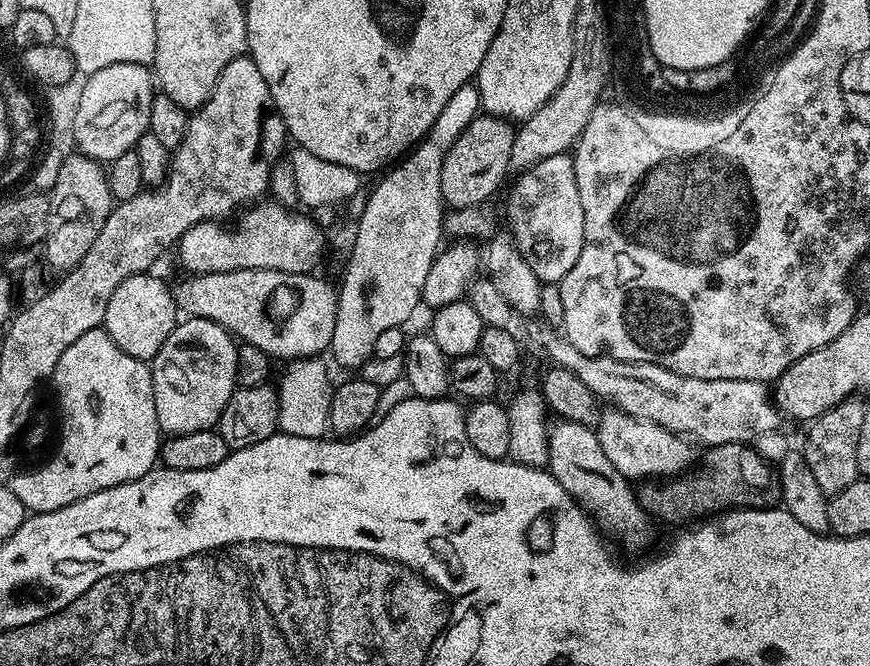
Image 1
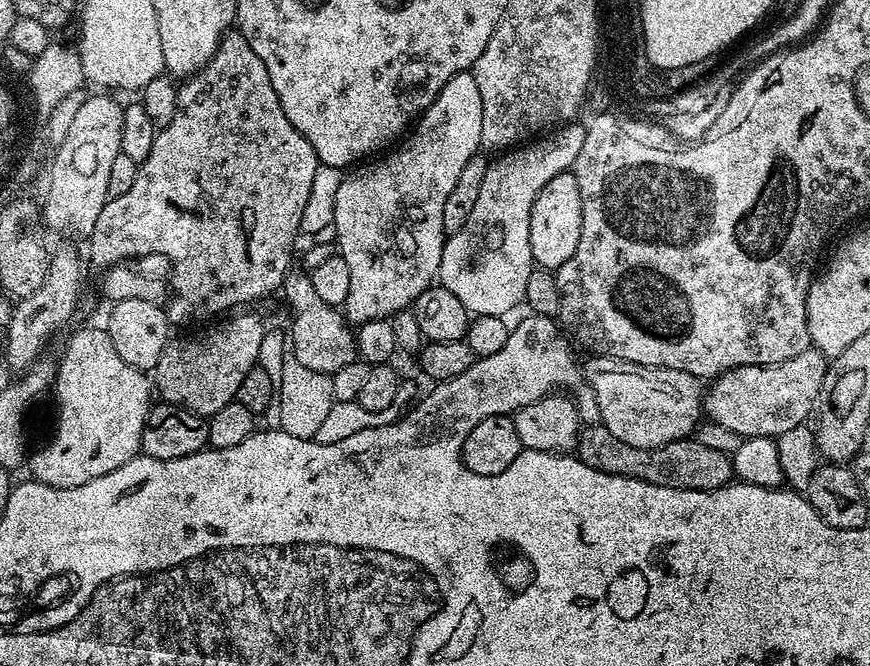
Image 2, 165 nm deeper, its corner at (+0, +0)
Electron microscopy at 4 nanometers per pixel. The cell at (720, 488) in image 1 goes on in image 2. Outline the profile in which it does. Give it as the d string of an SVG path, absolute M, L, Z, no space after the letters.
M597 424L581 429L577 446L582 449L586 462L610 472L620 472L626 478L645 480L654 486L670 486L682 490L718 490L734 480L731 455L710 446L702 446L698 438L671 441L657 448L643 448L618 442L603 425Z

